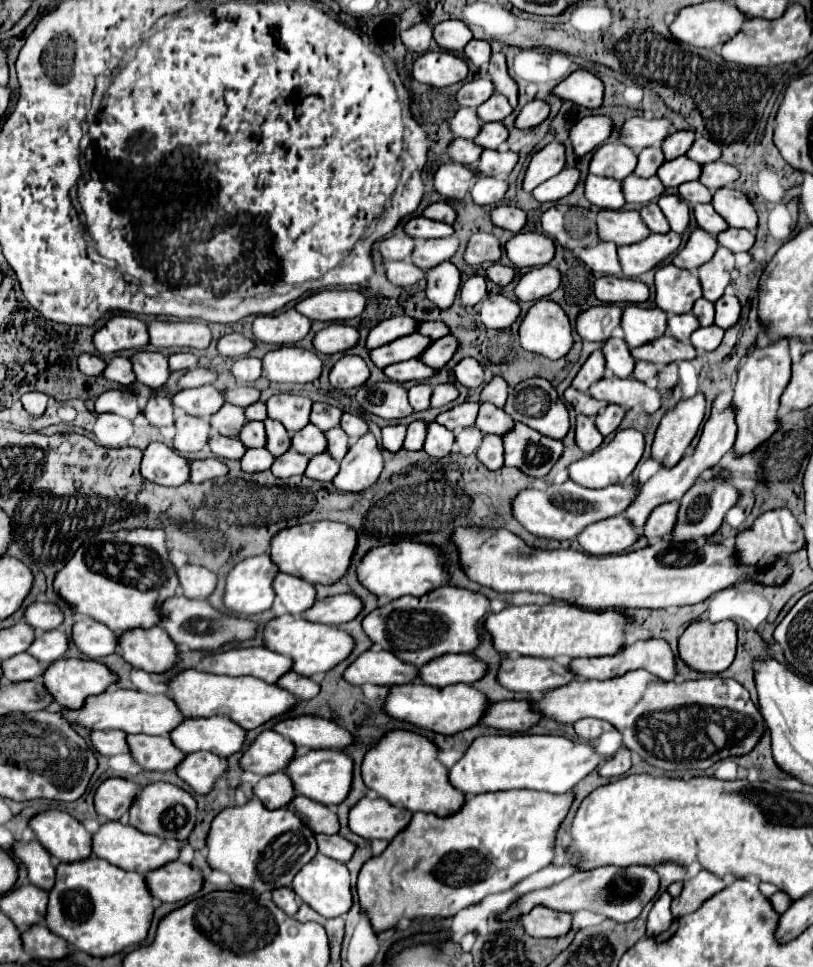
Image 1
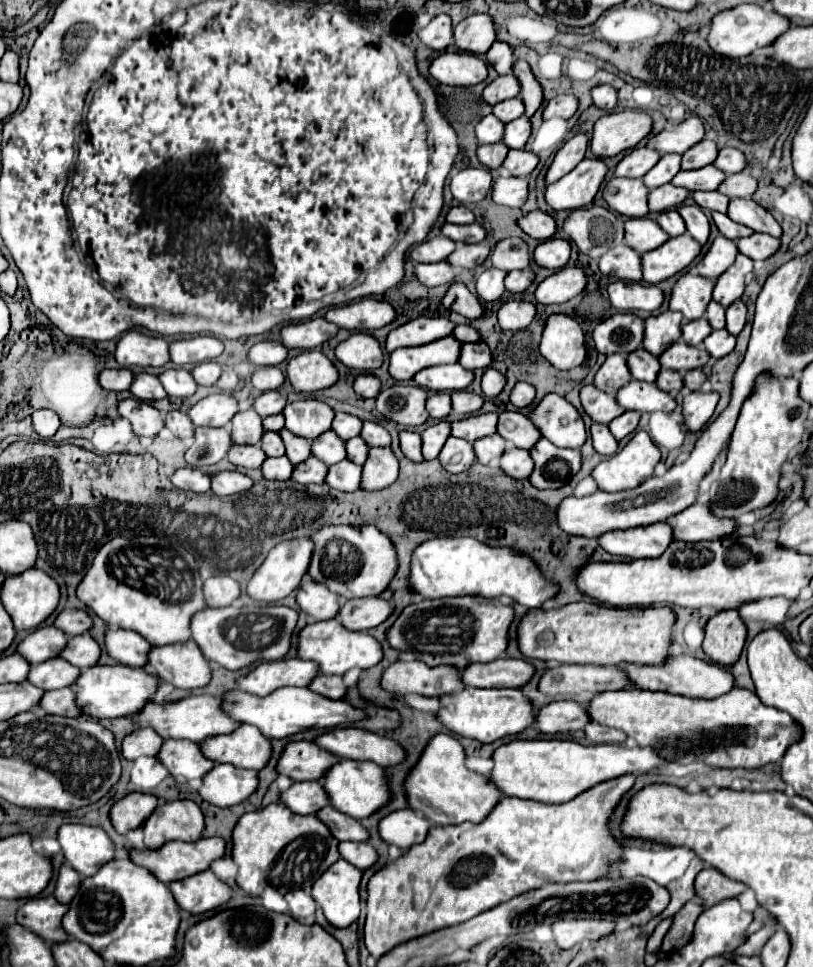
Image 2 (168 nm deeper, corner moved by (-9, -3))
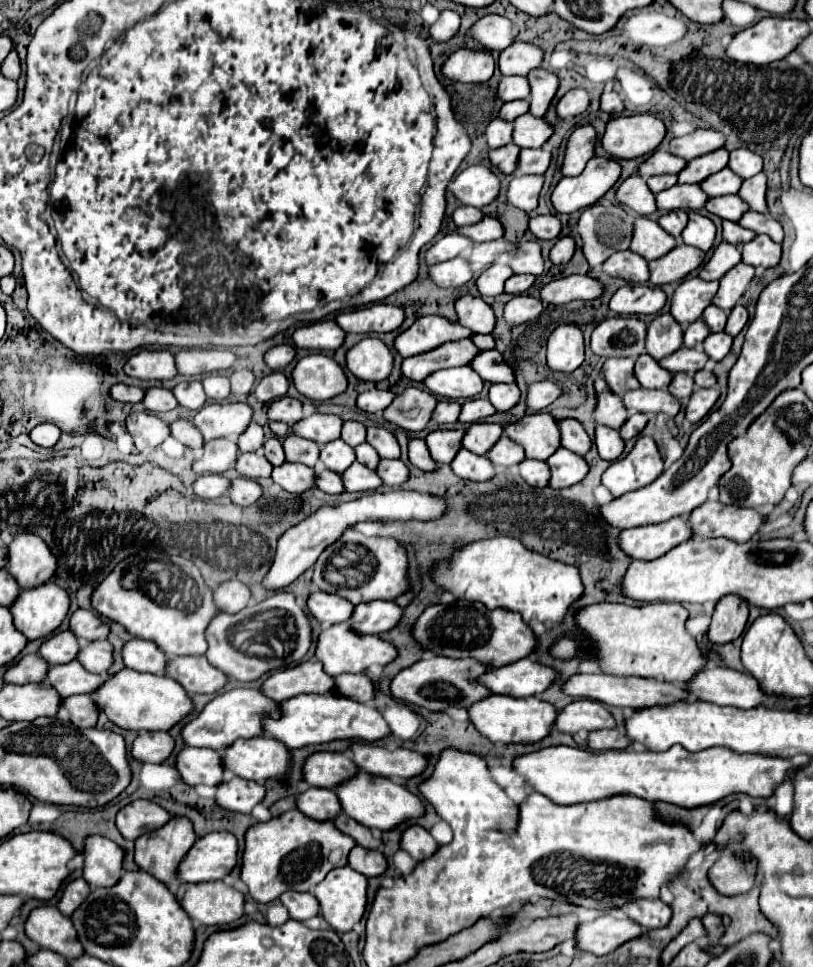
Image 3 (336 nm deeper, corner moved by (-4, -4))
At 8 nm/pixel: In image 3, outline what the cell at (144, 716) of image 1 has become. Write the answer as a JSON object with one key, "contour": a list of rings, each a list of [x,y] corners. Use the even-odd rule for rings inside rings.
{"contour":[[[237,688],[225,694],[215,696],[205,710],[183,728],[183,738],[187,746],[199,746],[199,748],[211,748],[211,750],[225,750],[229,748],[235,740],[239,738],[255,738],[261,736],[263,722],[265,718],[281,718],[281,706],[267,698],[261,690],[247,690],[247,688]]]}

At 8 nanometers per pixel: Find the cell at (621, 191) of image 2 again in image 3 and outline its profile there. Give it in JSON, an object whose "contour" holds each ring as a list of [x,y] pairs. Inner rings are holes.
{"contour":[[[631,176],[625,182],[621,182],[617,188],[617,198],[623,206],[627,206],[643,216],[649,216],[657,210],[655,194],[649,190],[645,178],[641,178],[641,176]]]}

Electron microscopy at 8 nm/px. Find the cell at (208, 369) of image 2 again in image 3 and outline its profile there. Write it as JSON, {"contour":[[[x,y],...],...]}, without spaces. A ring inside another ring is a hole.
{"contour":[[[209,374],[203,378],[203,388],[209,396],[209,400],[225,400],[231,396],[229,378],[223,374]]]}

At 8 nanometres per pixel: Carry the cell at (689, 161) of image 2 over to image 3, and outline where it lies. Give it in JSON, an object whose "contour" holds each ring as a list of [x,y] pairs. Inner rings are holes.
{"contour":[[[719,148],[717,152],[711,152],[709,156],[701,156],[697,160],[689,162],[689,168],[679,174],[679,184],[701,184],[711,174],[717,174],[723,170],[729,162],[729,152],[725,148]]]}

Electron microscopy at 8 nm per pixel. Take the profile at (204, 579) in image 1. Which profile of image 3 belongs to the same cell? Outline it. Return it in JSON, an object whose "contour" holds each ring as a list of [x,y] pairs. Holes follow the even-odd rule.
{"contour":[[[239,580],[223,582],[213,594],[215,594],[217,606],[221,608],[221,612],[227,612],[227,614],[241,612],[243,608],[247,608],[251,600],[251,590]]]}

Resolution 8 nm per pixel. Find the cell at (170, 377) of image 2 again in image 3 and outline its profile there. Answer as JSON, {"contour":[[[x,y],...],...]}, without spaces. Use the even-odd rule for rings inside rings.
{"contour":[[[181,382],[173,388],[173,394],[177,396],[179,404],[183,408],[189,408],[189,410],[199,410],[205,406],[207,402],[207,396],[205,396],[205,390],[201,386],[201,382]]]}

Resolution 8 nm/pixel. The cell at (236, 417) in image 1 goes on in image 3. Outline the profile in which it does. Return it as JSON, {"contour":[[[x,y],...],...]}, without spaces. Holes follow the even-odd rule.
{"contour":[[[253,422],[245,430],[245,434],[239,436],[239,450],[241,452],[257,452],[257,450],[263,448],[263,442],[265,442],[263,428],[257,422]]]}

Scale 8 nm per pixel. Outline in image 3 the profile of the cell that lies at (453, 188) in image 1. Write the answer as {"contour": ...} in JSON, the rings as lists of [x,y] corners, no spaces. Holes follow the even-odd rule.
{"contour":[[[469,166],[451,182],[449,188],[463,204],[481,208],[499,196],[501,180],[487,166]]]}

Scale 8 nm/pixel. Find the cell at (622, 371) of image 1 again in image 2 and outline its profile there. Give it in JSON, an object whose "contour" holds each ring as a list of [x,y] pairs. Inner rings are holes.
{"contour":[[[638,347],[638,351],[628,353],[626,361],[628,361],[628,369],[630,369],[634,379],[654,383],[656,373],[660,371],[660,363],[658,363],[658,359],[654,355],[650,355],[646,349]]]}

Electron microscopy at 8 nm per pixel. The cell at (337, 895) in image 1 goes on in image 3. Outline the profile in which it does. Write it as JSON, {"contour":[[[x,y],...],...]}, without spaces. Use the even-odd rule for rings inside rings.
{"contour":[[[351,866],[335,868],[333,872],[329,872],[325,876],[323,882],[319,882],[315,886],[313,894],[319,900],[321,916],[329,922],[329,926],[335,928],[337,932],[349,932],[365,914],[365,908],[367,908],[367,878],[359,872],[355,872]]]}

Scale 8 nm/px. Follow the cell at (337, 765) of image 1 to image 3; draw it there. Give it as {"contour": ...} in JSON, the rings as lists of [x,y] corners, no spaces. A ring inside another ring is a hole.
{"contour":[[[359,772],[359,776],[355,776],[353,780],[347,780],[345,784],[337,786],[335,792],[341,800],[343,812],[347,816],[351,816],[353,820],[365,824],[371,830],[387,832],[387,830],[393,830],[407,820],[417,820],[417,818],[425,816],[425,806],[423,806],[421,798],[411,794],[403,784],[397,784],[389,778]]]}

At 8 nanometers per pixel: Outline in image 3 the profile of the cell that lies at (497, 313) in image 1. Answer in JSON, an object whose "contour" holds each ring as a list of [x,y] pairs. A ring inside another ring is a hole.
{"contour":[[[513,296],[507,304],[505,304],[505,320],[511,324],[511,326],[517,326],[517,324],[523,324],[523,322],[529,322],[533,318],[537,318],[541,314],[543,306],[541,306],[541,300],[539,298],[533,298],[533,296]]]}

